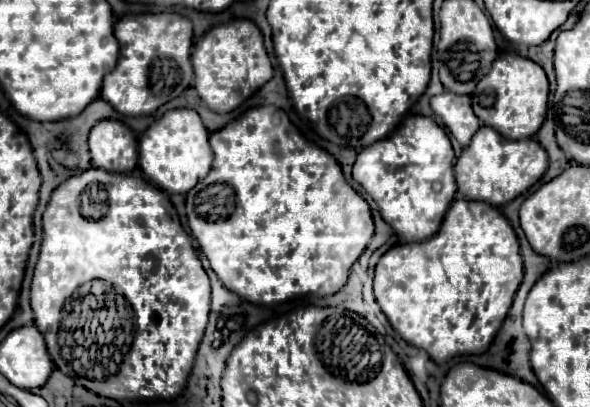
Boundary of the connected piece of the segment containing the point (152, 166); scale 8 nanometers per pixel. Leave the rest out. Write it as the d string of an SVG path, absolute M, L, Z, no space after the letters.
M171 109L159 121L155 121L139 141L139 165L145 177L157 185L163 193L187 193L201 181L213 161L209 147L209 131L203 127L201 117L193 109Z

